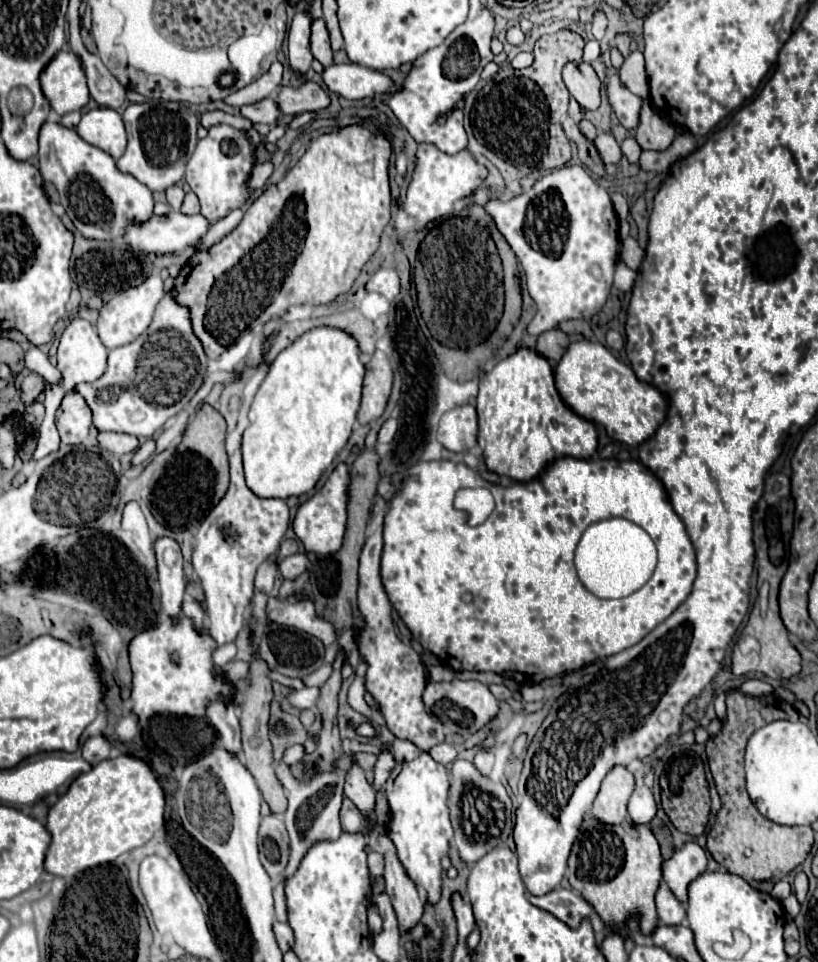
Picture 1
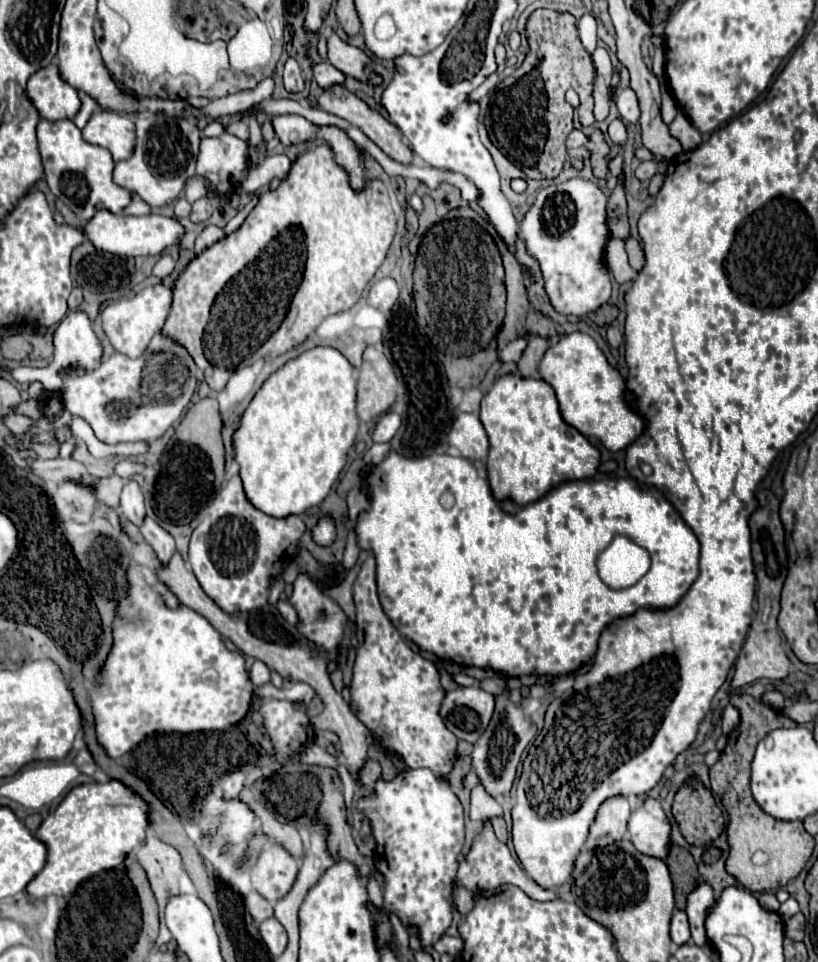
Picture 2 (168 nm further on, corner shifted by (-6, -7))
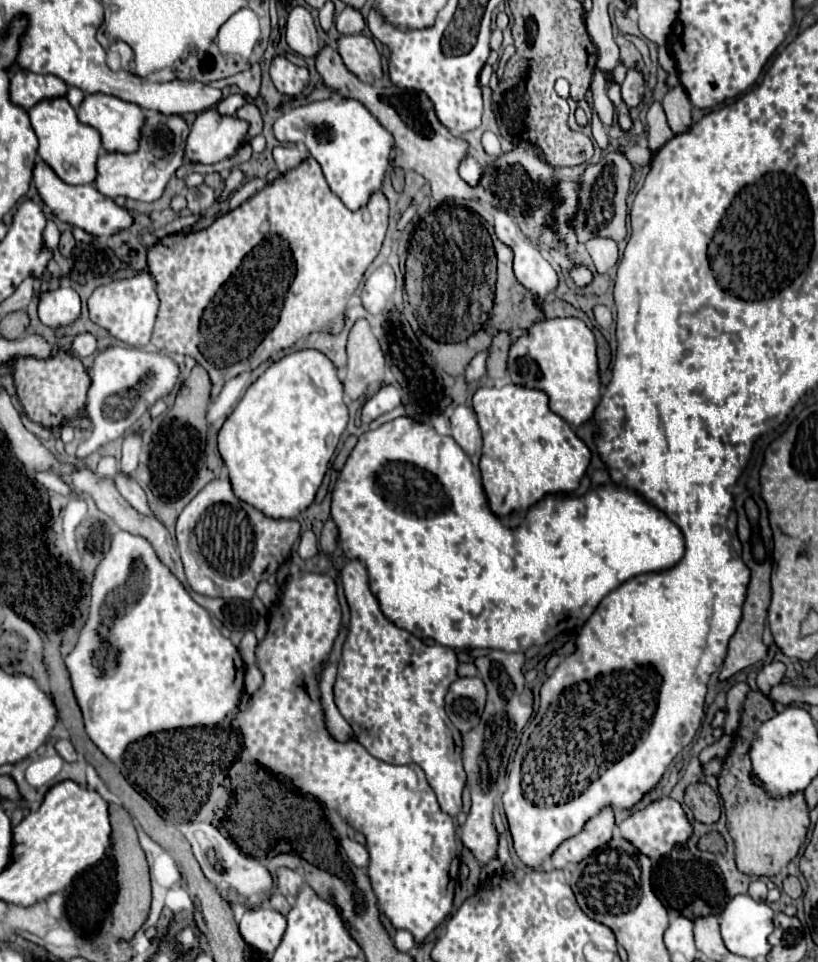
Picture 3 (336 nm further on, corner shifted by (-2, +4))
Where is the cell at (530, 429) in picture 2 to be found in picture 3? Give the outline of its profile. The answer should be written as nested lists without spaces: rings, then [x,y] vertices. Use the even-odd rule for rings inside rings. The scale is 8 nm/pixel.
[[[505,385],[501,389],[497,387],[481,387],[475,391],[473,395],[473,409],[475,409],[475,415],[477,415],[477,421],[479,421],[479,427],[481,427],[481,433],[483,433],[483,455],[481,455],[481,463],[479,463],[479,469],[481,469],[481,481],[483,481],[483,489],[487,493],[487,499],[489,499],[489,507],[491,511],[497,515],[497,517],[505,517],[505,515],[511,515],[513,511],[527,511],[531,505],[535,505],[537,501],[541,501],[545,495],[567,495],[571,491],[575,491],[589,467],[589,461],[591,461],[591,453],[587,449],[587,445],[569,429],[569,425],[559,417],[555,415],[551,409],[549,409],[549,397],[543,393],[543,391],[537,391],[537,389],[527,389],[527,387],[519,387],[519,385]]]

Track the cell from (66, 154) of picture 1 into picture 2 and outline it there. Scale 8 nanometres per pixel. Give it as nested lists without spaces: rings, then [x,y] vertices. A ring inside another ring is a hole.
[[[41,120],[37,126],[39,152],[45,166],[45,180],[55,198],[59,198],[83,224],[87,224],[99,208],[121,214],[135,198],[127,188],[121,188],[113,182],[113,158],[111,152],[93,146],[81,138],[81,130],[71,120]]]

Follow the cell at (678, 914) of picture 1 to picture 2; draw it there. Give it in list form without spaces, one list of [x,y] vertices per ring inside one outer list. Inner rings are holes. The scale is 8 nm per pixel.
[[[675,910],[671,916],[671,940],[681,946],[691,940],[689,924],[687,924],[687,914],[683,910]]]

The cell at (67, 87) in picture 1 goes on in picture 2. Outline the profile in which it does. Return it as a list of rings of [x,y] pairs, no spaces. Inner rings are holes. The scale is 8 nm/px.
[[[55,62],[37,70],[29,78],[27,94],[39,110],[41,118],[47,120],[73,120],[81,108],[79,92],[63,80]]]

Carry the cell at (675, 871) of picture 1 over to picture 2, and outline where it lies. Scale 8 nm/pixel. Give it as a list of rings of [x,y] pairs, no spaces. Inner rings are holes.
[[[699,880],[697,886],[687,894],[687,916],[689,916],[689,926],[691,926],[691,940],[697,946],[707,946],[707,936],[705,936],[705,918],[709,906],[713,906],[715,896],[713,888],[709,886],[707,880]]]

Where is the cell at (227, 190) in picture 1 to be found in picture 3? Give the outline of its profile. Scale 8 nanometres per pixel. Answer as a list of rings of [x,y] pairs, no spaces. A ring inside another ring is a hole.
[[[217,109],[197,113],[187,137],[187,157],[203,165],[233,157],[237,149],[249,141],[247,129],[247,121],[239,121],[235,115],[219,115]]]

